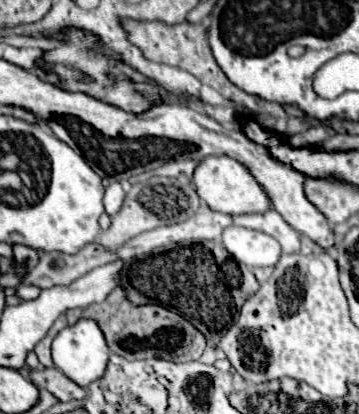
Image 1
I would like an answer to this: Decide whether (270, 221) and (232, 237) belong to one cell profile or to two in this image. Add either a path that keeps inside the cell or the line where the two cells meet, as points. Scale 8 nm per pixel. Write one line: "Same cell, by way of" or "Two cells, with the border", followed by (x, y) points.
Two cells, with the border (234, 225), (264, 232), (275, 238), (279, 244)

